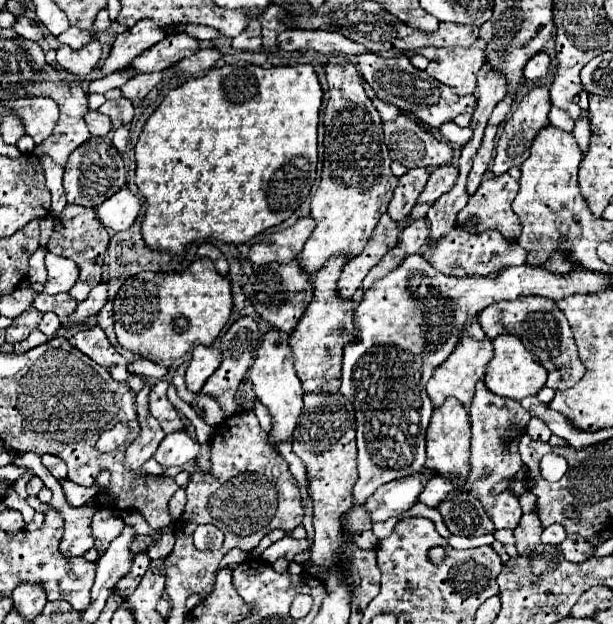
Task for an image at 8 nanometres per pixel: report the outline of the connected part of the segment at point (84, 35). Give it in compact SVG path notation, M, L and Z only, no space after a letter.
M69 28L67 32L63 32L57 40L61 44L69 44L71 48L81 48L85 46L89 40L93 40L95 34L91 30L79 30L79 28Z

